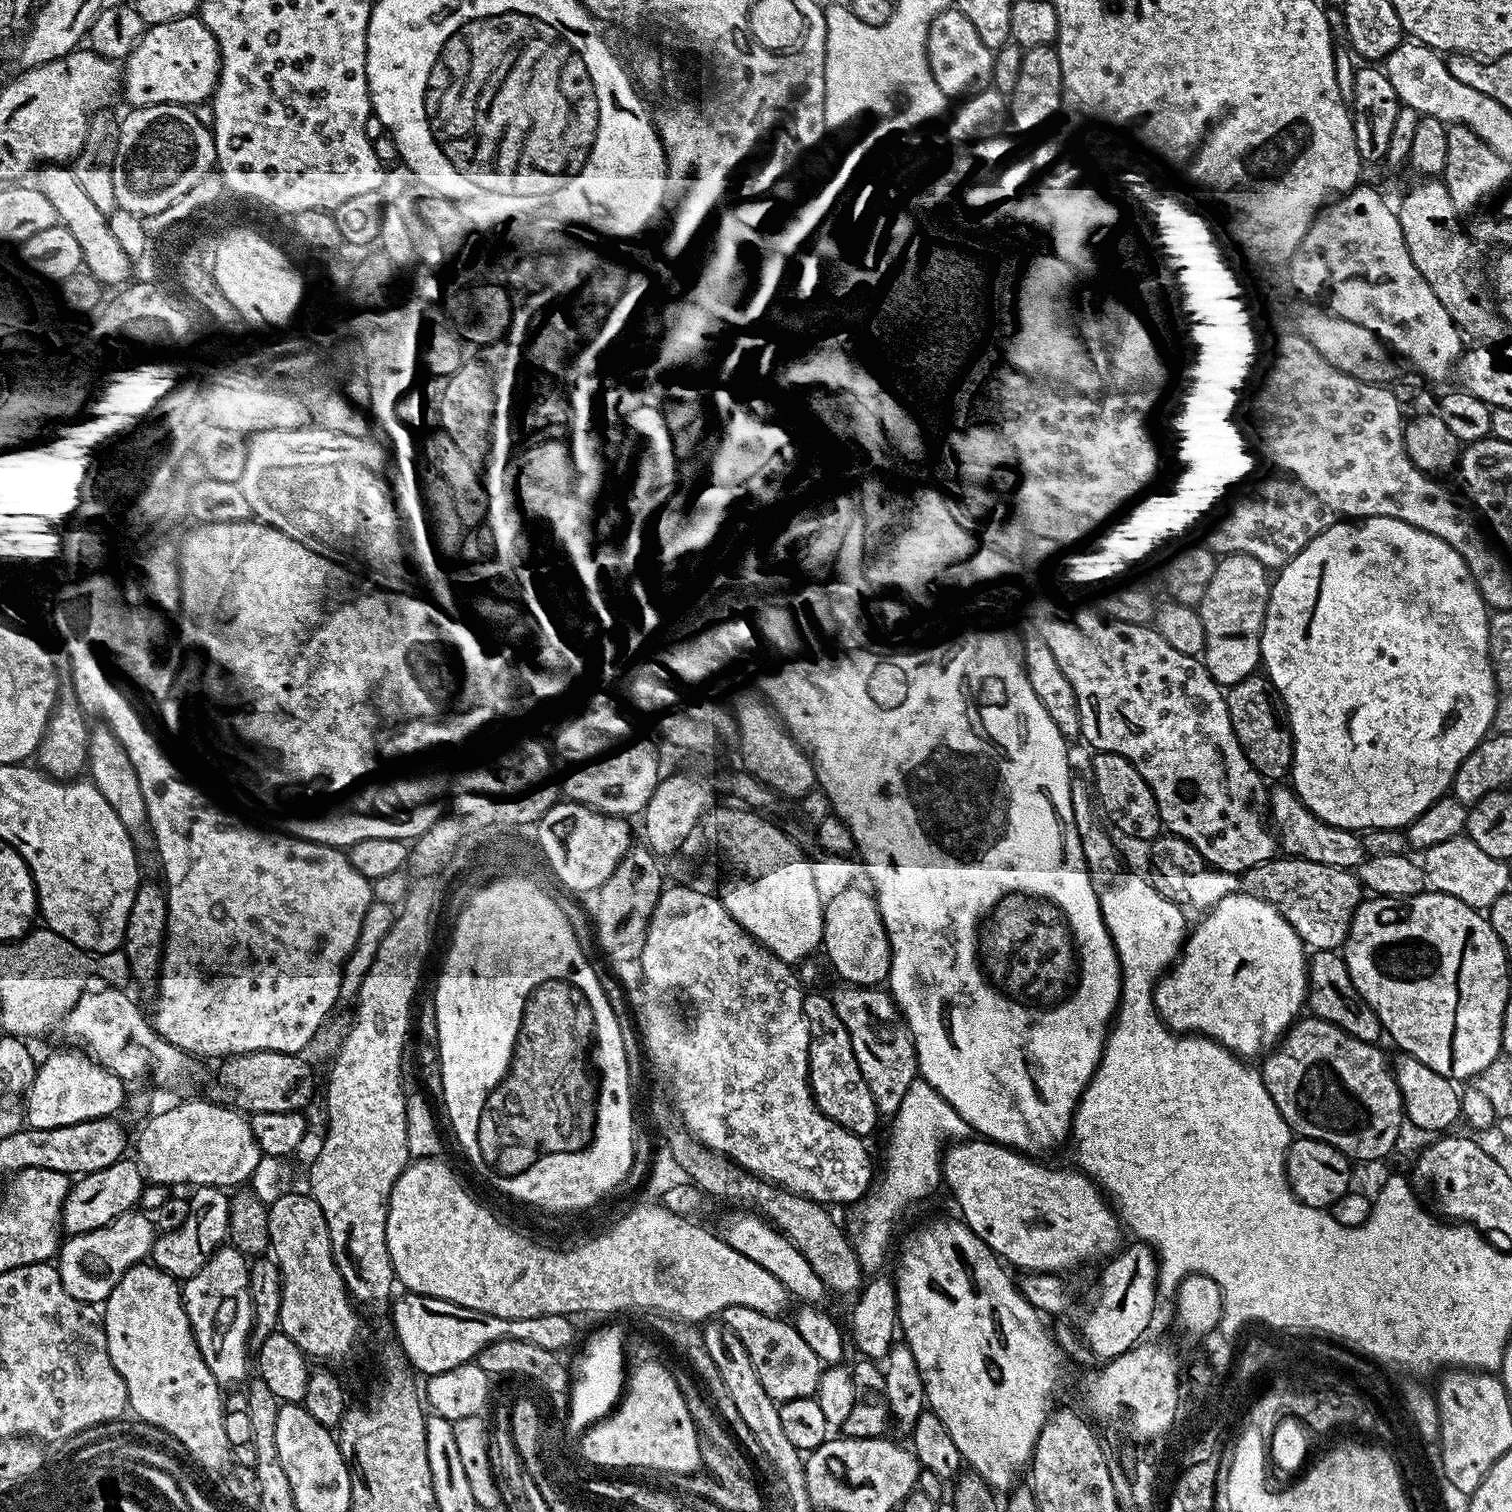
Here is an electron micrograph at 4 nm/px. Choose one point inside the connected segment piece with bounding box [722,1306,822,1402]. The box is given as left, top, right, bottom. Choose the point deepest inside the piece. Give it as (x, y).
(788, 1369)

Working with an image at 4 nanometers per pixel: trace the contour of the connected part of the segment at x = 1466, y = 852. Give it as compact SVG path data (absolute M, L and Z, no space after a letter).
M1464 834L1450 838L1450 842L1438 842L1438 846L1424 849L1422 863L1424 879L1431 891L1450 894L1458 898L1458 902L1466 902L1466 906L1477 910L1491 908L1492 903L1510 888L1509 865L1498 858L1490 858L1490 855Z

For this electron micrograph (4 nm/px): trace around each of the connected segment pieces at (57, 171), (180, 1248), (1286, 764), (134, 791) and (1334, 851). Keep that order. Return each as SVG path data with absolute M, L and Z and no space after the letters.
M45 164L35 169L35 176L34 186L54 205L57 221L68 228L70 234L74 234L74 238L78 238L83 248L87 271L92 272L94 278L98 278L105 286L127 285L134 276L134 262L115 238L109 217L94 206L86 190L82 188L82 183L75 177L73 169L58 164Z
M197 1187L189 1199L189 1213L182 1226L169 1232L161 1231L152 1241L151 1263L163 1272L169 1272L177 1281L189 1280L208 1259L228 1240L227 1191L218 1188Z
M1253 674L1248 676L1242 682L1238 682L1237 684L1231 685L1227 689L1226 699L1228 701L1228 713L1230 714L1230 722L1232 723L1232 729L1234 730L1234 734L1238 738L1238 742L1242 746L1242 750L1246 754L1246 758L1250 762L1250 766L1254 766L1254 770L1258 770L1260 775L1264 777L1265 781L1268 782L1280 782L1280 780L1289 775L1292 770L1292 728L1288 724L1288 714L1284 710L1284 701L1280 699L1280 695L1278 694L1278 690L1272 685L1272 681L1268 679L1267 675L1264 674Z
M96 726L89 734L89 750L86 772L92 785L110 802L114 814L118 814L122 826L126 826L126 834L130 834L132 843L136 845L137 853L151 849L154 844L152 829L148 827L148 811L146 798L142 798L142 786L138 782L138 774L134 770L134 762L126 754L122 742L106 726Z
M1276 786L1271 789L1270 820L1274 825L1279 847L1289 856L1297 856L1310 862L1322 862L1322 866L1334 866L1349 870L1359 869L1360 863L1366 858L1363 839L1353 829L1335 828L1319 820L1297 798L1291 787Z

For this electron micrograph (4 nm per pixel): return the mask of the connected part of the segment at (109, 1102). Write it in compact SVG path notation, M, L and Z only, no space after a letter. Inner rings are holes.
M68 1050L72 1052L52 1052L37 1067L34 1082L26 1093L26 1124L30 1128L50 1128L70 1126L72 1123L82 1123L90 1119L115 1117L119 1108L126 1104L125 1081L119 1080L110 1070L106 1070L96 1061L91 1060L83 1050Z

